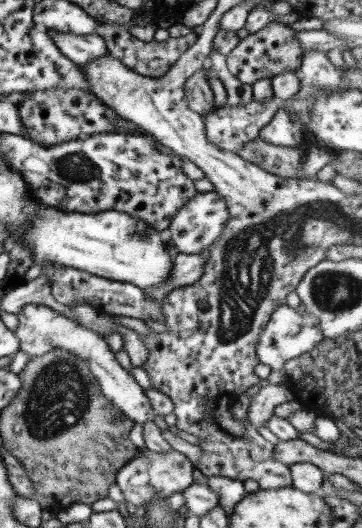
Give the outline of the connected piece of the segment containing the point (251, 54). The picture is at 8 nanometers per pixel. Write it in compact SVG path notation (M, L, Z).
M269 21L261 30L241 39L237 46L226 55L230 73L241 82L252 85L262 78L271 78L284 72L298 71L305 56L296 39L296 31L277 21Z

